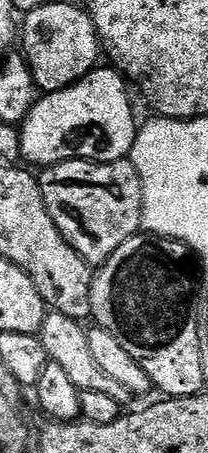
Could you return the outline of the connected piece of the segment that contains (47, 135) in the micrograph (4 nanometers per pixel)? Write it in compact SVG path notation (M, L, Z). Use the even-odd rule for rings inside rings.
M111 66L103 67L92 68L88 76L65 90L49 92L36 99L19 133L22 159L28 160L28 165L50 166L66 160L96 160L104 164L130 157L137 123L127 97L129 84L122 72Z

